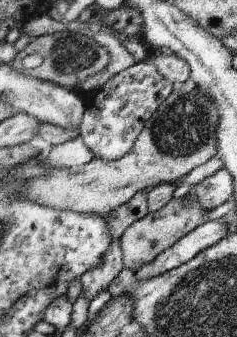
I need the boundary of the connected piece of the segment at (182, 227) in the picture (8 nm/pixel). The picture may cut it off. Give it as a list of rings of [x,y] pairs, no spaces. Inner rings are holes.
[[[183,198],[171,200],[157,212],[149,212],[143,219],[131,224],[121,236],[120,250],[123,254],[124,269],[137,272],[139,268],[143,268],[143,264],[151,264],[151,260],[155,260],[163,250],[171,248],[177,240],[183,239],[183,236],[207,222],[210,212],[211,210],[203,209],[199,200],[188,201]]]

